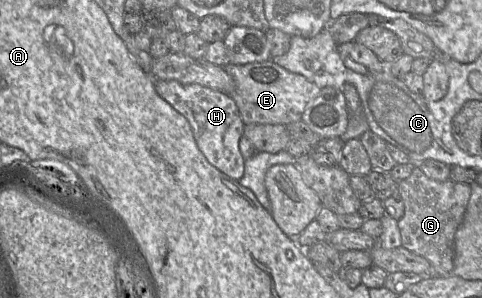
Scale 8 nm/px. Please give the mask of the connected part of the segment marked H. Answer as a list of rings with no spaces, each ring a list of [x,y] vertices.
[[[155,80],[155,89],[187,119],[197,146],[207,161],[228,177],[238,181],[245,166],[245,160],[239,149],[245,124],[232,96],[197,83],[182,84],[177,80]]]

